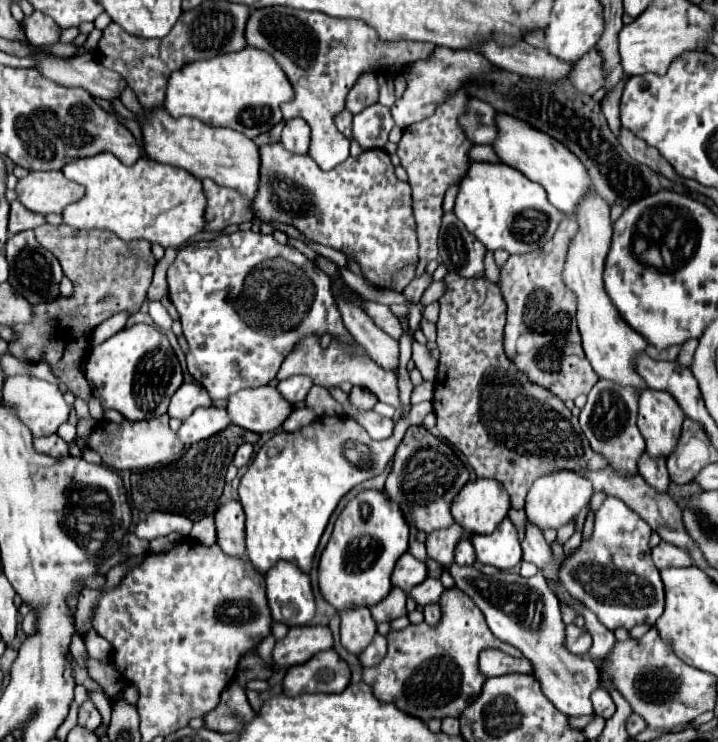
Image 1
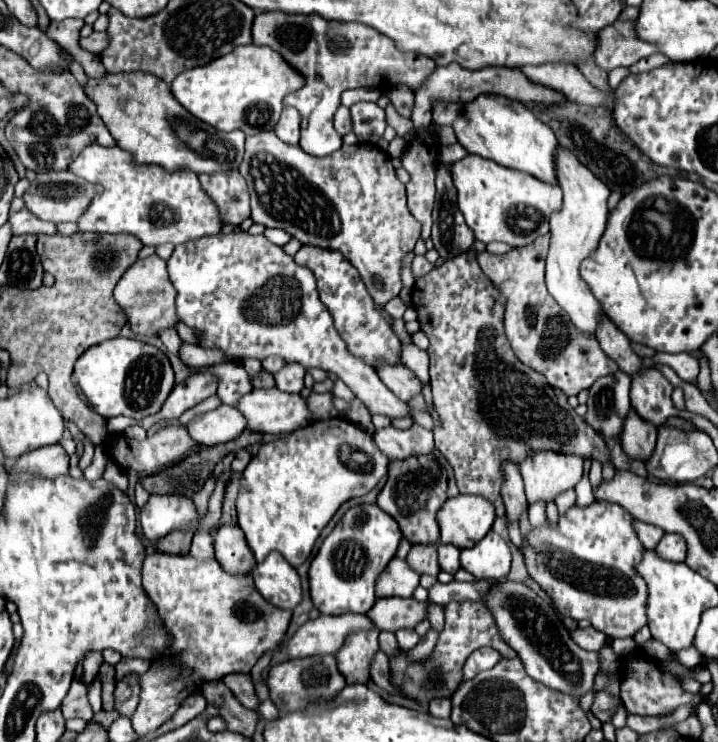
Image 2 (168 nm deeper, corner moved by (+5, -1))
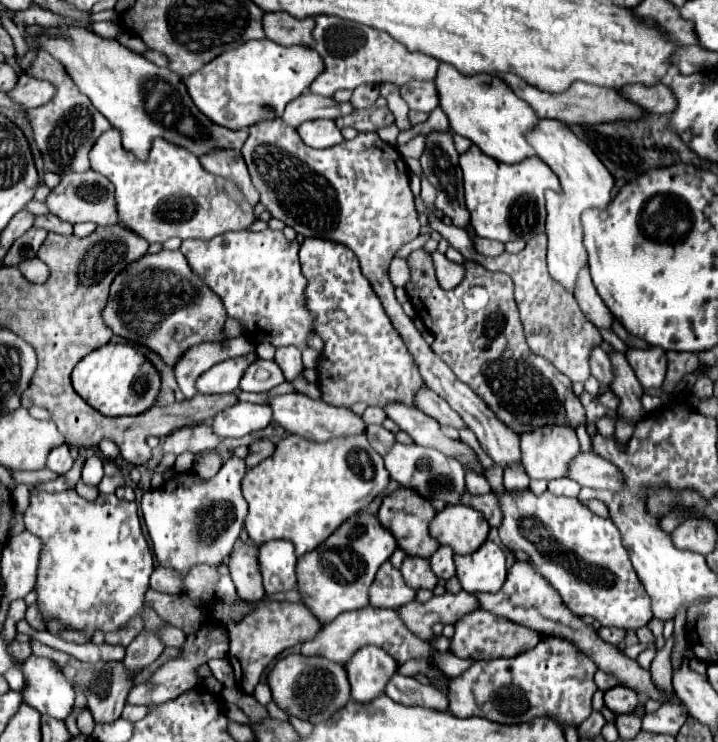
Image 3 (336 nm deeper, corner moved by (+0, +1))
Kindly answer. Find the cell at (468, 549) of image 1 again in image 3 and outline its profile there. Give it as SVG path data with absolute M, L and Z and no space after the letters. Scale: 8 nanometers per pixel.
M440 546L432 556L430 564L434 568L434 574L440 576L442 580L448 580L456 574L456 564L454 564L454 550L448 546Z

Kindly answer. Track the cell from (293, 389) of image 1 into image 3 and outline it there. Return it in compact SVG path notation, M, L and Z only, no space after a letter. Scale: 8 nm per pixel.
M280 348L276 350L276 364L282 368L286 382L294 382L294 378L298 374L302 374L304 366L302 366L302 354L298 348Z

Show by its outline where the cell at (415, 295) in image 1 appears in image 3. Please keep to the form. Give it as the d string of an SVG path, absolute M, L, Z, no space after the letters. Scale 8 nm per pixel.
M432 252L432 260L434 260L434 268L436 268L436 276L438 276L440 286L442 288L456 288L464 276L464 266L450 262L440 252Z

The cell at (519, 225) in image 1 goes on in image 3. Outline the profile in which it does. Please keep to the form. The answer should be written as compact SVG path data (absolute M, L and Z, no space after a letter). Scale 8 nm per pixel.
M470 146L460 156L460 168L464 174L466 208L472 216L472 228L480 238L498 242L510 242L516 238L530 240L534 234L544 232L546 224L546 200L544 192L562 192L556 174L540 160L522 160L520 164L500 164L494 158L484 156L478 146Z

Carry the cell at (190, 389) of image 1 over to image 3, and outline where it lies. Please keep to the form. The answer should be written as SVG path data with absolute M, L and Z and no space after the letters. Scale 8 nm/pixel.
M256 352L240 358L230 358L226 362L214 364L210 370L202 372L196 380L196 390L200 394L226 394L238 388L238 382L246 370L246 364L254 362Z

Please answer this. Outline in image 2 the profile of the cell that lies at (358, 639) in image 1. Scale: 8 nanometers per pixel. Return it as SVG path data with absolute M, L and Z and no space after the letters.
M379 630L355 632L347 638L345 646L337 652L337 668L345 676L347 684L367 684L369 682L369 662L379 650Z

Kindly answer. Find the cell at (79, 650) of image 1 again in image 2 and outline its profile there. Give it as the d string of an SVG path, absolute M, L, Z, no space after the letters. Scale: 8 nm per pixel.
M73 682L69 688L69 694L65 696L63 704L61 704L63 716L65 718L83 718L83 720L91 720L93 718L93 710L87 702L87 690L83 684Z

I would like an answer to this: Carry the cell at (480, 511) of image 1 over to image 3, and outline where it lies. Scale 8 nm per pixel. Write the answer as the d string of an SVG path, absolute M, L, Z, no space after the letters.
M448 504L442 512L436 514L436 518L430 524L430 534L438 538L440 544L454 548L456 554L472 554L488 538L488 532L490 532L490 524L484 518L484 514L464 504Z

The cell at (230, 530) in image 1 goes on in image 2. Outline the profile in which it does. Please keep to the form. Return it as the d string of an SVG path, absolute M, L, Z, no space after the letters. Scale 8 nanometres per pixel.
M233 524L221 526L215 532L213 540L215 540L215 558L225 572L251 574L251 570L257 566L253 552L249 550L239 526Z

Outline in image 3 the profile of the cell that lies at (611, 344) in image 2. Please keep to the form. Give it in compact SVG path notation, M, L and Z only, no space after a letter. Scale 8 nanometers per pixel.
M584 268L582 276L578 276L578 292L574 292L584 316L596 326L596 328L606 328L612 330L614 324L614 316L612 312L606 308L606 304L602 302L602 298L598 296L590 272Z

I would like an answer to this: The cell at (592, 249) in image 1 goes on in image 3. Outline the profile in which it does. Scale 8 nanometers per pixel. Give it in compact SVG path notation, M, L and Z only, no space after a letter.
M540 120L538 128L528 136L532 148L538 152L542 162L546 162L562 184L562 194L546 192L546 234L548 234L548 272L550 276L570 294L574 294L578 274L588 266L588 256L582 246L582 222L580 216L584 210L598 208L602 218L606 218L606 206L612 200L614 178L606 166L594 156L590 146L578 140L568 126L558 120Z

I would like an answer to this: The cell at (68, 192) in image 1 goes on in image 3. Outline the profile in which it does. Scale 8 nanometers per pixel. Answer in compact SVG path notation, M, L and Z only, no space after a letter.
M88 170L88 172L70 172L64 174L60 184L50 190L46 198L48 212L58 216L64 222L78 224L78 222L94 222L98 226L104 224L118 224L118 216L114 216L114 186L102 174Z

